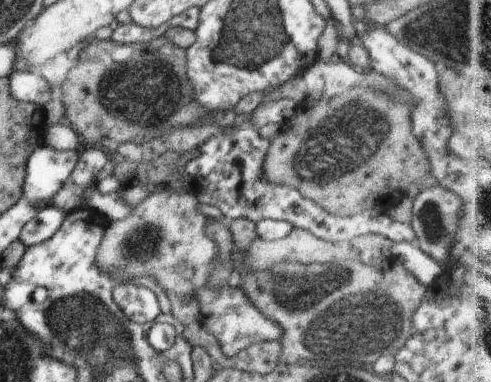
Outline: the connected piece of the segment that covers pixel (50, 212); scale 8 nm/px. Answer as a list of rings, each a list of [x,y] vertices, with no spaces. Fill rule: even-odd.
[[[52,207],[36,212],[36,216],[24,226],[19,240],[25,247],[44,242],[56,233],[67,214],[64,210],[56,210]]]

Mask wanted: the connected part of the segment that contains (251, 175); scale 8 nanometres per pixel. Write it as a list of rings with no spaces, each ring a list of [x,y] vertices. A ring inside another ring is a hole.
[[[252,124],[210,138],[201,145],[200,156],[192,158],[184,166],[186,186],[195,192],[198,200],[216,207],[231,222],[240,218],[247,218],[256,224],[264,219],[287,221],[292,226],[307,229],[317,238],[328,242],[350,241],[356,236],[370,233],[385,234],[394,242],[416,241],[411,224],[392,220],[388,212],[364,212],[355,217],[336,216],[322,210],[294,187],[274,186],[266,182],[262,166],[269,144]]]

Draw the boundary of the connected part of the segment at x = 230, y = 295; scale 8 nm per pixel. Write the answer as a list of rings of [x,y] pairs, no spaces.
[[[198,288],[194,292],[194,298],[200,304],[200,314],[202,326],[206,330],[210,330],[218,342],[220,342],[222,350],[226,356],[232,357],[241,350],[246,349],[252,344],[266,342],[266,340],[275,340],[281,342],[282,326],[280,324],[266,318],[252,301],[240,290],[240,288]]]

